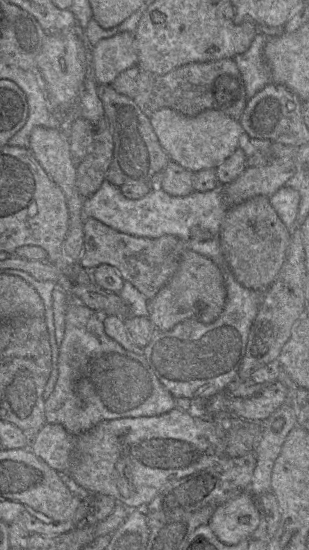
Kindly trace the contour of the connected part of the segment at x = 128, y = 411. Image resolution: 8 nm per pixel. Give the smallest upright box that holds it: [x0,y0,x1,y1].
[44,297,176,434]

